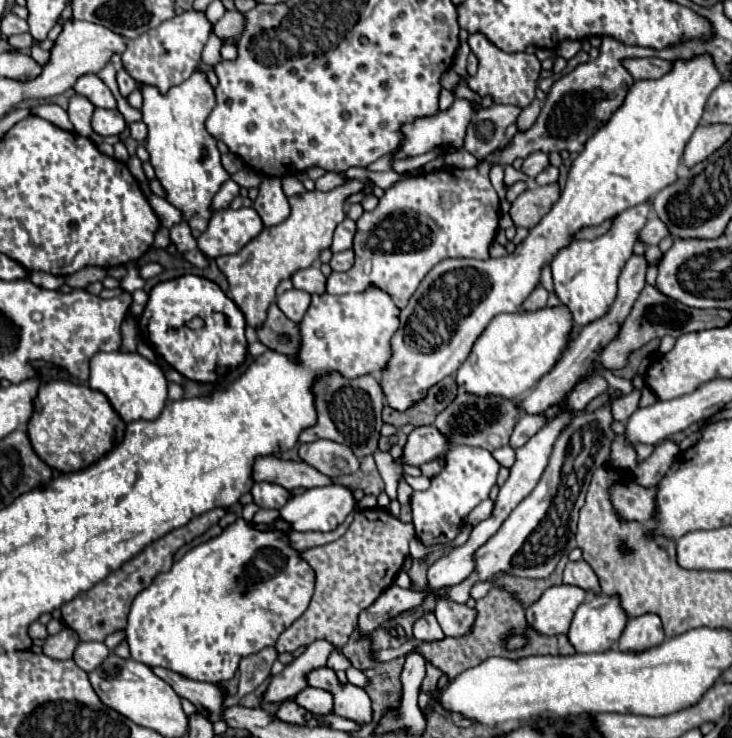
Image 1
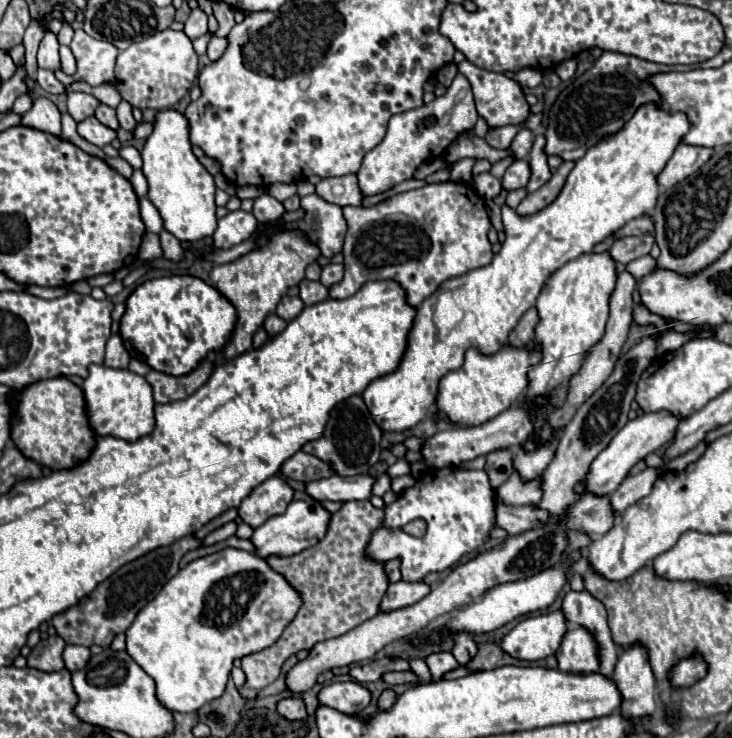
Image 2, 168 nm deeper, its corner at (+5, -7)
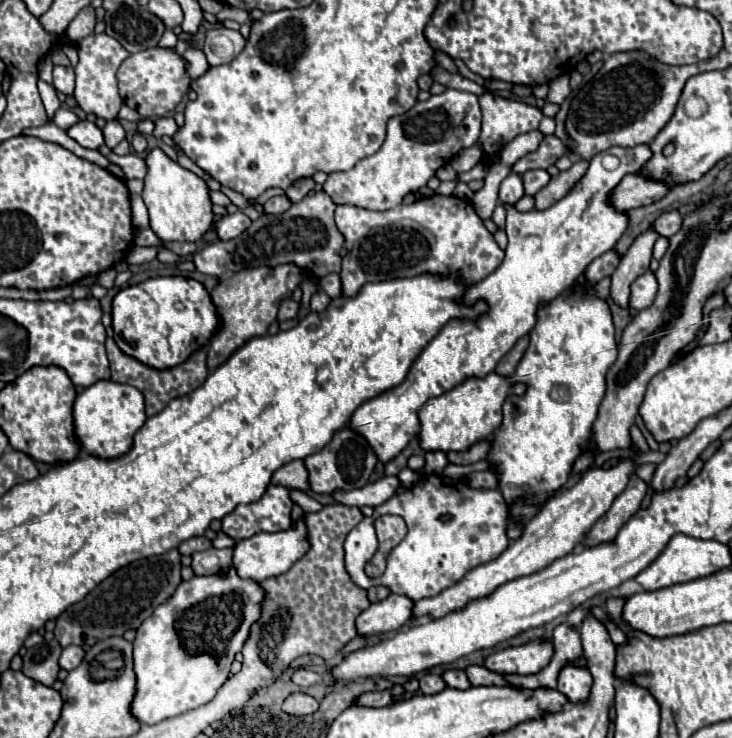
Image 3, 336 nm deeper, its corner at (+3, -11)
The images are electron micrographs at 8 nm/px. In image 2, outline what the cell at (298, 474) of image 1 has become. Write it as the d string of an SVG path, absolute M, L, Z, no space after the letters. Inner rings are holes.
M332 475L320 481L312 481L306 485L306 493L316 501L354 501L354 499L370 499L376 477L370 475L354 475L340 477Z

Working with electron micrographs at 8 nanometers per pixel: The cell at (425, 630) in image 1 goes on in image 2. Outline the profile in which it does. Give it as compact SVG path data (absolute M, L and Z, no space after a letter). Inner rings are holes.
M446 651L432 653L432 655L426 659L426 663L428 663L428 667L430 667L430 671L432 671L432 677L434 677L436 681L440 681L440 679L444 677L444 673L454 671L454 669L460 667L460 665L456 663L454 655L452 655L452 653L446 653Z

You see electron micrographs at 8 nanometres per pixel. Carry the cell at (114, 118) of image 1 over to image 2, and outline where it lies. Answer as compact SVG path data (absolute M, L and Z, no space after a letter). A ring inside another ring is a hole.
M88 117L88 119L80 121L78 135L96 147L104 147L112 139L116 139L116 131L112 131L110 127L104 127L96 117Z

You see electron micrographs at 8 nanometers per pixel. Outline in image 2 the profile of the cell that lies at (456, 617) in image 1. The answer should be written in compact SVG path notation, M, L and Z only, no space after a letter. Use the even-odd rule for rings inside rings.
M456 635L452 655L456 657L456 661L458 661L460 665L468 665L470 659L472 659L476 653L478 653L478 649L476 649L476 643L472 641L470 635Z

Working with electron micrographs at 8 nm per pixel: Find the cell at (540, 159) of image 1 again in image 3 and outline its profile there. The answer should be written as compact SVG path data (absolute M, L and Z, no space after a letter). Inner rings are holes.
M510 173L500 185L500 201L514 205L524 195L522 177L518 173Z

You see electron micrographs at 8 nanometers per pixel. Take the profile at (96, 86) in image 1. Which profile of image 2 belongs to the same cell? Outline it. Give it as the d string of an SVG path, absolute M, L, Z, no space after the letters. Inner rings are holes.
M100 105L100 107L96 109L96 119L98 119L102 125L106 125L106 127L110 127L110 129L114 129L114 131L120 127L120 123L118 123L118 119L116 119L116 111L110 109L108 105Z

